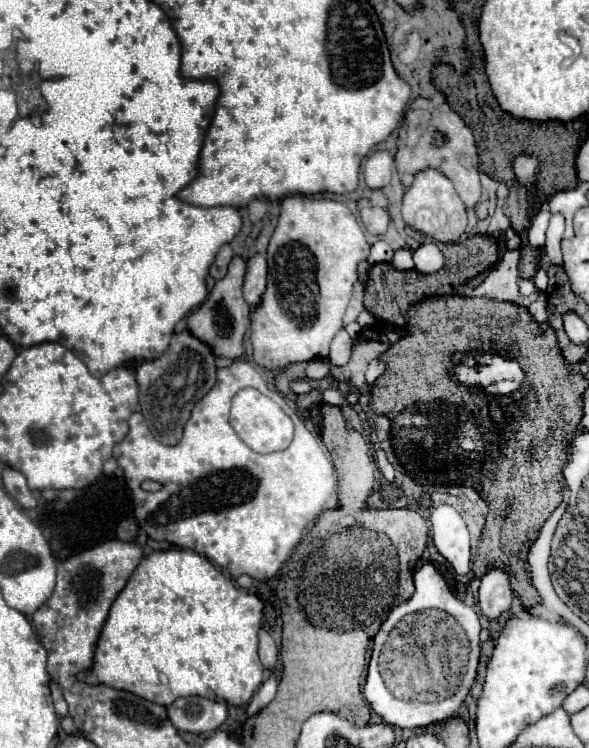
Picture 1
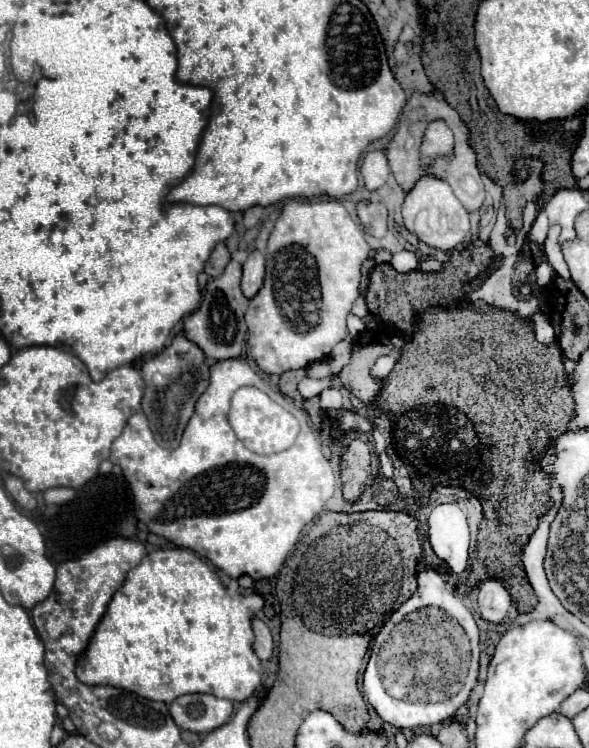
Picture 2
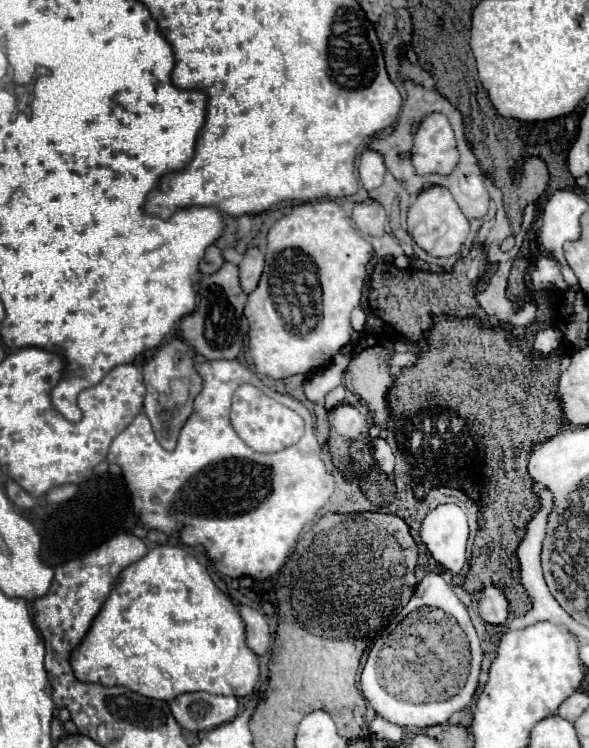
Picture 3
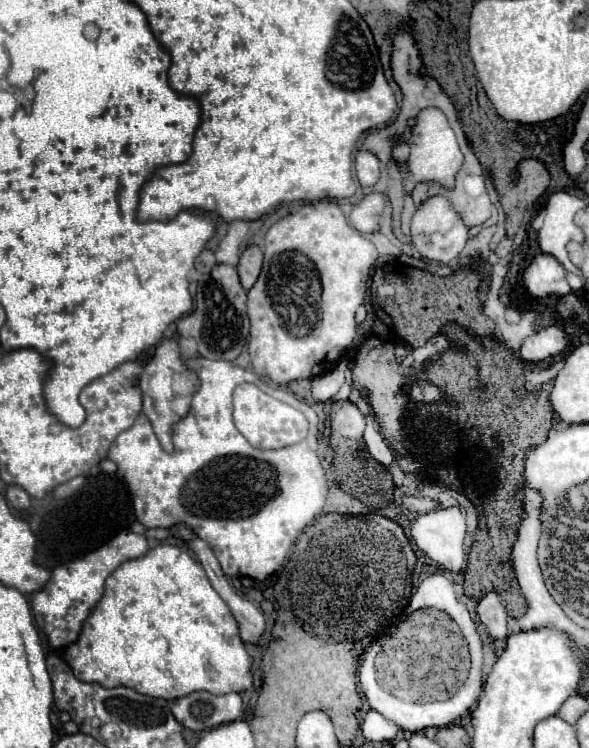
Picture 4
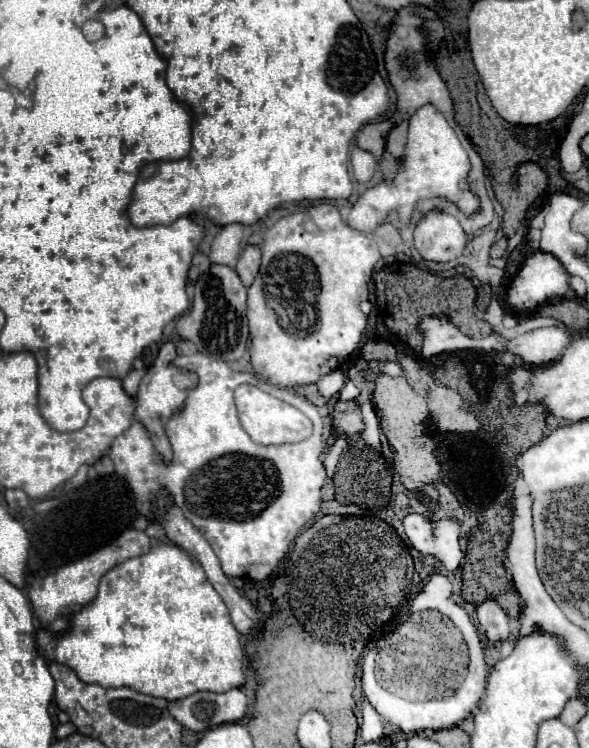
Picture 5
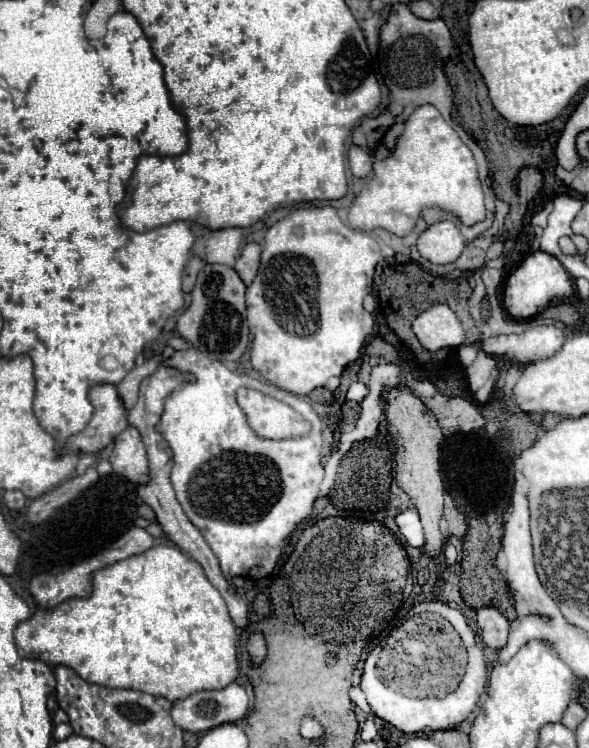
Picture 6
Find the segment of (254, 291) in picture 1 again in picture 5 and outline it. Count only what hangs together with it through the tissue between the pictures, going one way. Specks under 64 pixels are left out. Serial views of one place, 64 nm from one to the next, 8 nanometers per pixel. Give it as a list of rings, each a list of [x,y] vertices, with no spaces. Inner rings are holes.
[[[246,246],[242,256],[238,258],[238,264],[236,264],[236,272],[246,288],[256,278],[258,268],[260,268],[260,248],[258,246]]]

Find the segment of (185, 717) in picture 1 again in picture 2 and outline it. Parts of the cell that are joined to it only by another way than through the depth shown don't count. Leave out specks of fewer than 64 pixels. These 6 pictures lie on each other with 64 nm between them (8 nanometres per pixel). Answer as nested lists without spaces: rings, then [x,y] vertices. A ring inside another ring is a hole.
[[[184,694],[170,704],[170,714],[182,730],[210,732],[230,720],[234,712],[232,700],[212,694]]]

